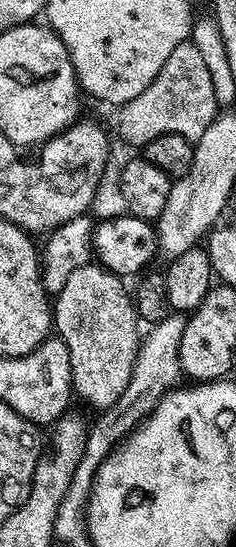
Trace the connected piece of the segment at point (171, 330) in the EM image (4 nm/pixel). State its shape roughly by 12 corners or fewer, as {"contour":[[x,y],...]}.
{"contour":[[187,320],[142,336],[112,407],[90,424],[64,512],[84,510],[95,471],[180,382]]}

